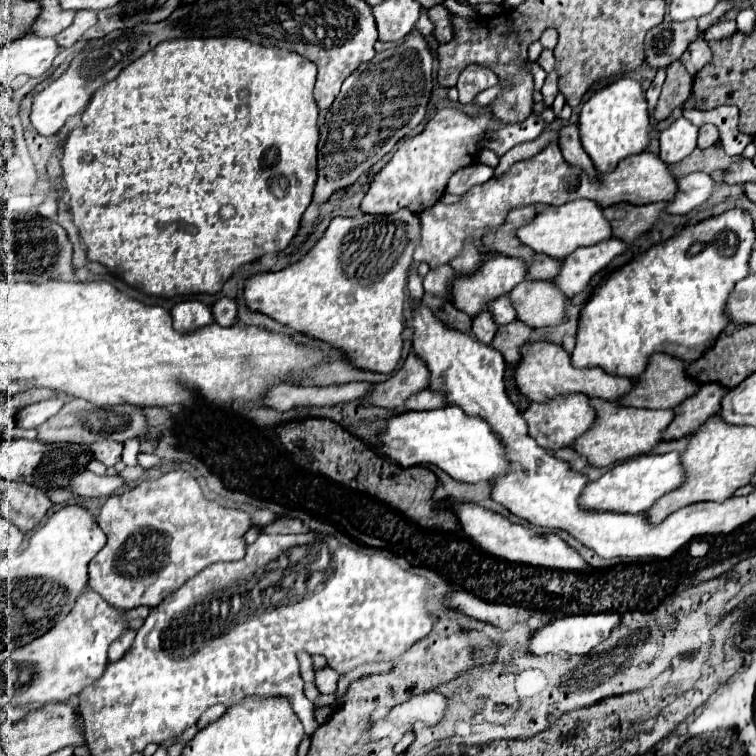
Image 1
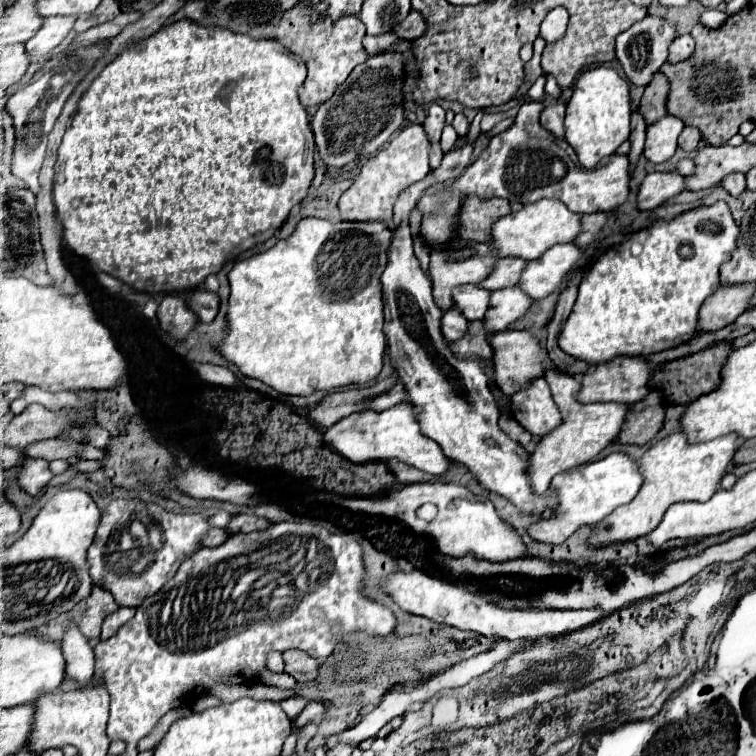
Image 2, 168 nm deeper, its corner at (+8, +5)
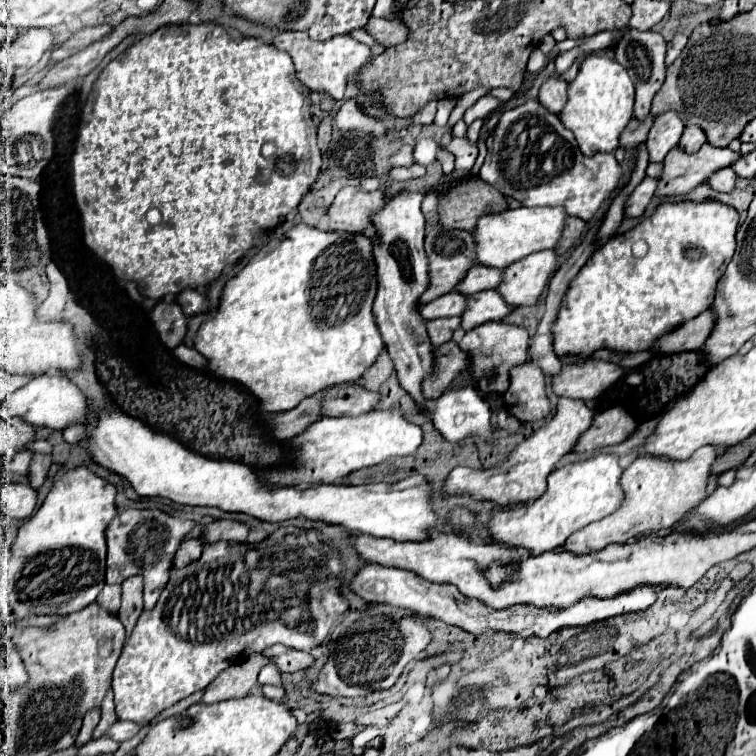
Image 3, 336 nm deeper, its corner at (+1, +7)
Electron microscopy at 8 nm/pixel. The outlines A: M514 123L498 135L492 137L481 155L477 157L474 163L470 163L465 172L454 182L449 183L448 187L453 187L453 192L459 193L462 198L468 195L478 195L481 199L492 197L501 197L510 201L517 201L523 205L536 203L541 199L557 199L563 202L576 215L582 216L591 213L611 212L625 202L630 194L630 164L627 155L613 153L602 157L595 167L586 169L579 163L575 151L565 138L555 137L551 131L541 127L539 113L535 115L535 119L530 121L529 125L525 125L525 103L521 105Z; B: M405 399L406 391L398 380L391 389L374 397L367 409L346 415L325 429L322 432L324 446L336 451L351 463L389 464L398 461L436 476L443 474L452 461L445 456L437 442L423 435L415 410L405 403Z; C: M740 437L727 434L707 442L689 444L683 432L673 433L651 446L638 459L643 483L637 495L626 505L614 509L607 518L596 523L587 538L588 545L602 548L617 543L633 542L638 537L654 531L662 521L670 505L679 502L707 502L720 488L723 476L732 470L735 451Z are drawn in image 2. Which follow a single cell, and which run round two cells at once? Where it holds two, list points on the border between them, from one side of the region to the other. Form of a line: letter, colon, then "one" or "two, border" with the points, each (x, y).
A: one
B: two, border (404, 402), (397, 402), (389, 408), (379, 411), (368, 408)
C: one

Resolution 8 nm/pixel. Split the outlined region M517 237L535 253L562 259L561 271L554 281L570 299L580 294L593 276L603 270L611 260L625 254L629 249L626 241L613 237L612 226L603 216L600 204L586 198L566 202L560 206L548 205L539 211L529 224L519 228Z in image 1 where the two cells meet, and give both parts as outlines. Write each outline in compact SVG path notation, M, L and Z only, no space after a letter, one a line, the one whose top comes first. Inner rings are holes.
M582 198L560 204L560 206L548 205L544 210L539 211L529 224L519 228L517 237L535 253L563 259L577 248L610 240L613 237L613 231L607 218L603 216L600 204L596 204L594 200Z
M618 237L577 248L562 259L561 271L554 281L563 294L572 299L588 286L597 272L603 270L617 256L625 254L627 249L629 245Z

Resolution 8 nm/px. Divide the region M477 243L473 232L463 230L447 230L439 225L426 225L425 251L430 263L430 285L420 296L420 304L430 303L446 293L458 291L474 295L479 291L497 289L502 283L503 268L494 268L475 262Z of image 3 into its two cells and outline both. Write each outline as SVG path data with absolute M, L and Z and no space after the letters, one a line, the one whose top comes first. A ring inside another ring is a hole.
M426 225L425 228L425 251L430 263L430 285L425 293L420 296L420 304L430 303L446 293L455 291L458 283L466 277L466 273L475 262L477 243L473 232L463 230L447 230L439 225Z
M476 264L466 273L466 277L458 283L455 291L470 296L479 291L497 289L497 285L502 283L503 270L503 268Z

